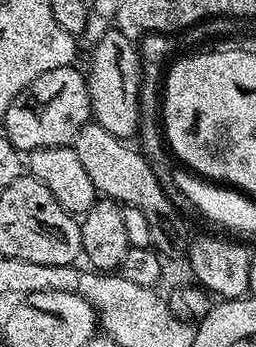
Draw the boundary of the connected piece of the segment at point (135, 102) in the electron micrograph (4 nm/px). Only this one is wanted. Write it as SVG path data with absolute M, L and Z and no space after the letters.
M113 28L105 32L91 50L92 67L86 70L86 77L92 118L116 138L131 139L137 133L140 118L140 52L137 43Z

